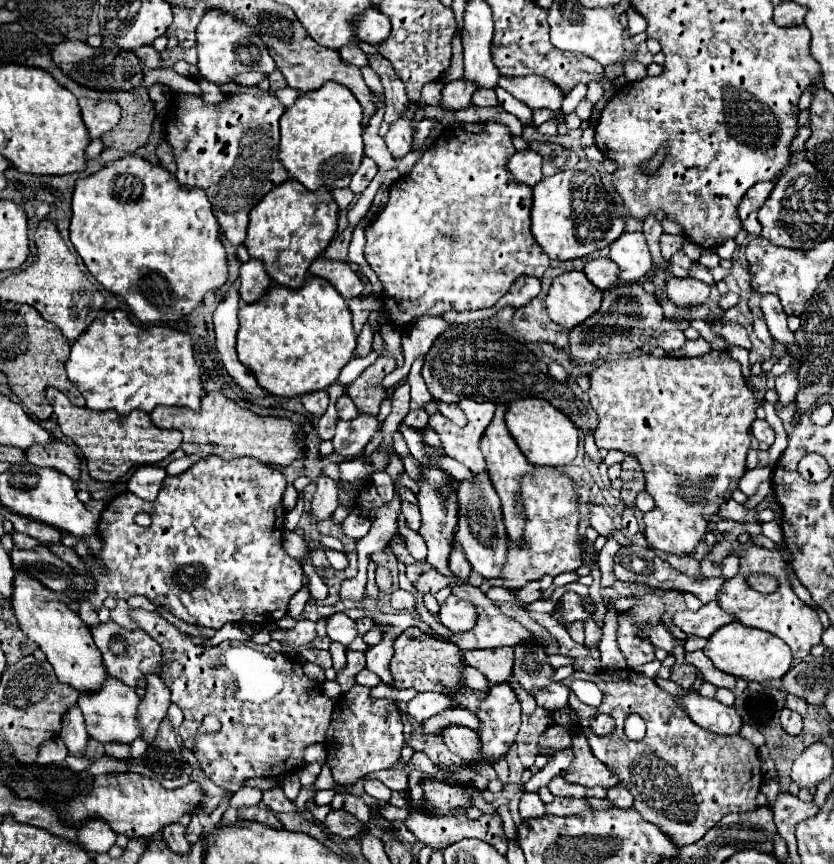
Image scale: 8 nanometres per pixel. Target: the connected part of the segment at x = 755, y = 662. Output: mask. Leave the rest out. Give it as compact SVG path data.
M730 622L730 624L718 628L718 632L714 632L710 636L710 640L702 648L702 652L722 672L744 678L744 680L754 680L754 682L782 678L792 666L790 648L786 648L786 644L780 638L776 638L774 634L768 634L764 630L742 626L740 622Z

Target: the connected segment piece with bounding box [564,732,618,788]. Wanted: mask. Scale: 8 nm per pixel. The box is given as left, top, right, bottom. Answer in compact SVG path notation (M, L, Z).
M576 732L572 736L572 750L574 750L574 760L570 768L564 772L564 778L570 784L602 786L602 788L612 788L618 784L618 776L614 776L614 772L610 772L610 768L606 768L590 752L590 746L582 732Z

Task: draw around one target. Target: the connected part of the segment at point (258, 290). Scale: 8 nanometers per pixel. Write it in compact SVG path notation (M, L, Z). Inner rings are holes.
M250 258L246 264L240 268L240 298L246 304L258 302L262 294L268 292L272 280L264 270L264 264L256 258Z

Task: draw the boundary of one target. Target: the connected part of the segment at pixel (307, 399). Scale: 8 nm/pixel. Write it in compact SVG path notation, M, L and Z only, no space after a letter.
M318 390L318 392L310 392L310 394L304 394L302 396L302 404L304 408L314 414L314 416L322 416L328 408L328 392L326 390Z

